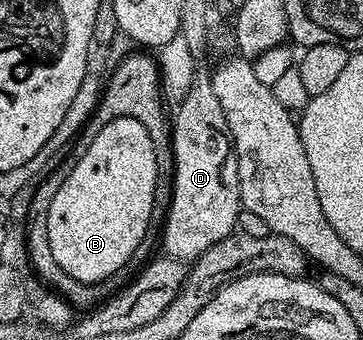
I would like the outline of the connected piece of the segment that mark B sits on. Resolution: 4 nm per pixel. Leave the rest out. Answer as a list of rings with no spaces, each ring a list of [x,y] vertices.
[[[119,118],[111,120],[91,140],[91,144],[77,158],[67,180],[59,184],[55,200],[51,200],[45,211],[45,235],[55,256],[55,264],[80,282],[101,282],[107,276],[126,269],[129,257],[141,246],[145,233],[149,230],[149,221],[155,218],[153,201],[155,200],[156,154],[151,136],[139,120]]]

